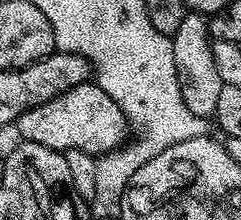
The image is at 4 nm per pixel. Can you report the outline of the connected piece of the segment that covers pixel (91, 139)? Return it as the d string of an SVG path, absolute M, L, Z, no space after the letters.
M94 81L76 85L76 89L68 89L68 93L60 93L60 97L52 97L52 101L36 105L36 109L28 109L28 113L18 118L16 130L19 135L17 138L27 143L44 145L63 153L80 149L95 157L107 155L128 139L126 114Z

